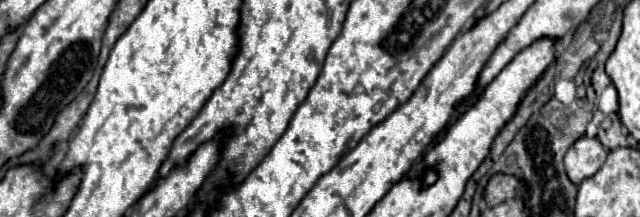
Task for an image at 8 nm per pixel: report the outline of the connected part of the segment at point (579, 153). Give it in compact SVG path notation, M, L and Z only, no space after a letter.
M582 137L578 139L566 153L566 173L574 185L580 185L584 179L592 177L602 163L606 161L608 151L602 147L602 143L594 137Z

